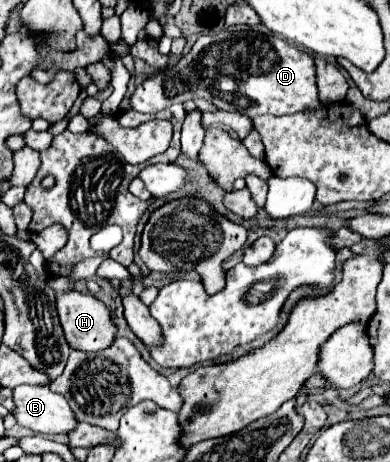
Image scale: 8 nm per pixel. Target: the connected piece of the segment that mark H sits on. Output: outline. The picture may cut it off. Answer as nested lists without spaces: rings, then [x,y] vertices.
[[[76,290],[62,292],[56,296],[56,308],[58,308],[58,318],[60,318],[60,324],[64,328],[70,348],[98,352],[112,344],[116,336],[116,326],[110,322],[110,310],[92,294],[82,294]]]

